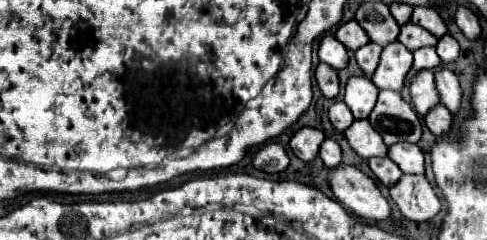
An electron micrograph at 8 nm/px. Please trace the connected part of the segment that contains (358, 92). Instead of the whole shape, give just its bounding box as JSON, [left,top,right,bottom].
[345,77,379,119]

